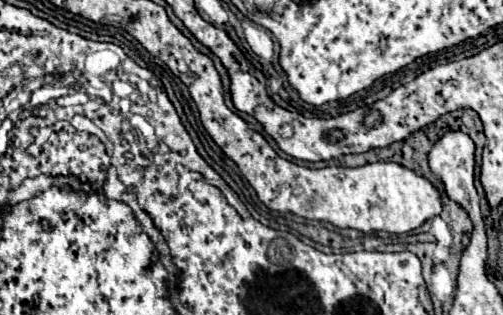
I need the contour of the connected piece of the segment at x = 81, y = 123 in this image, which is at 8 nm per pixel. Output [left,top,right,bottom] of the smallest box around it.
[72,115,111,145]

